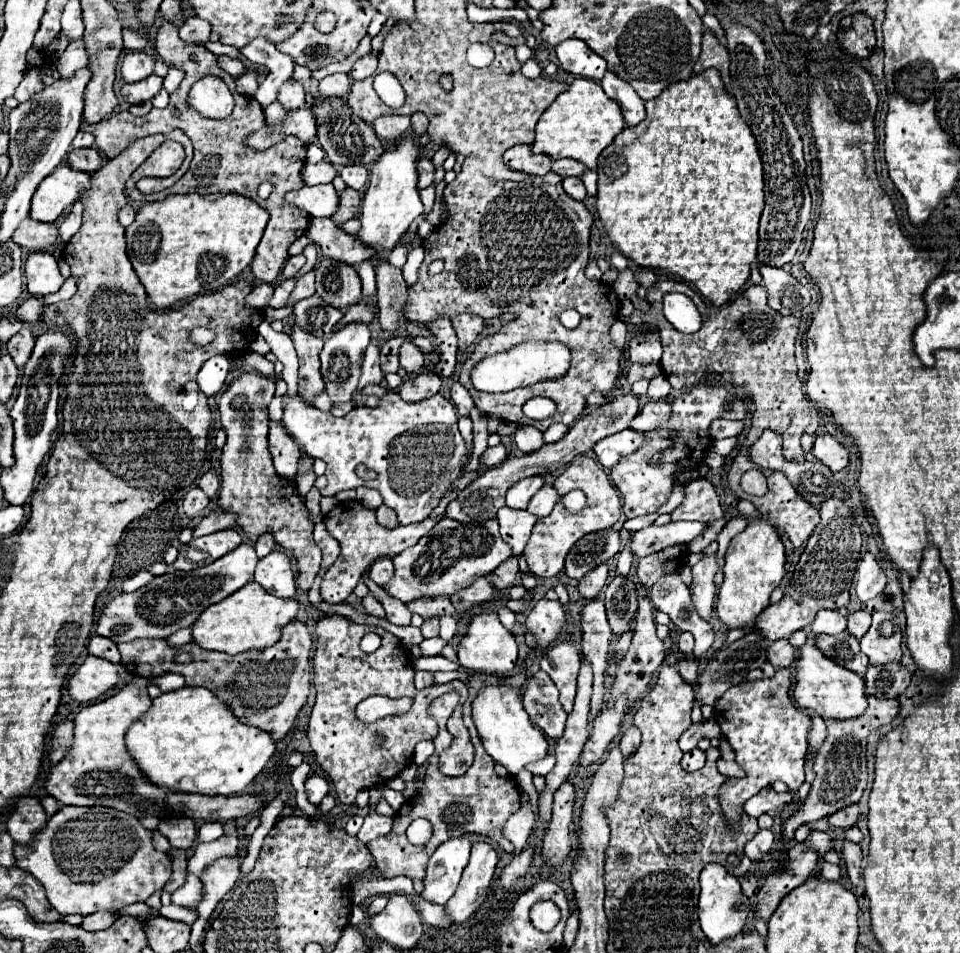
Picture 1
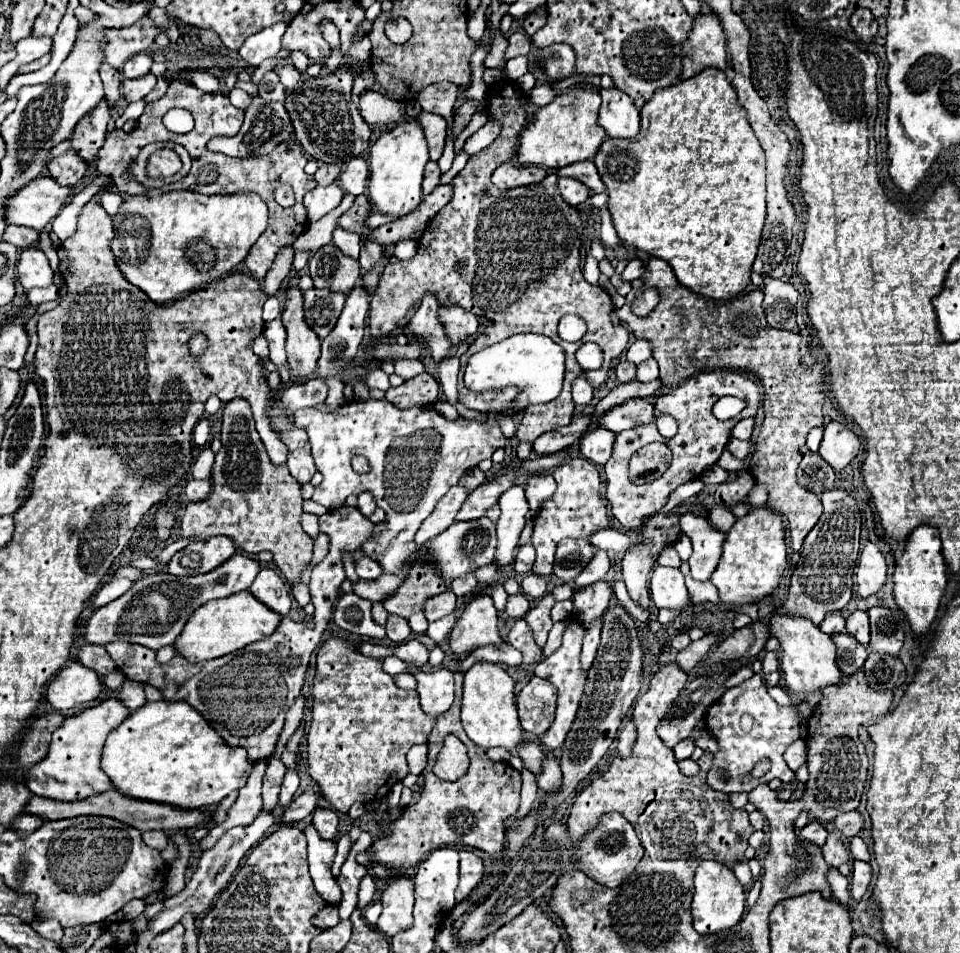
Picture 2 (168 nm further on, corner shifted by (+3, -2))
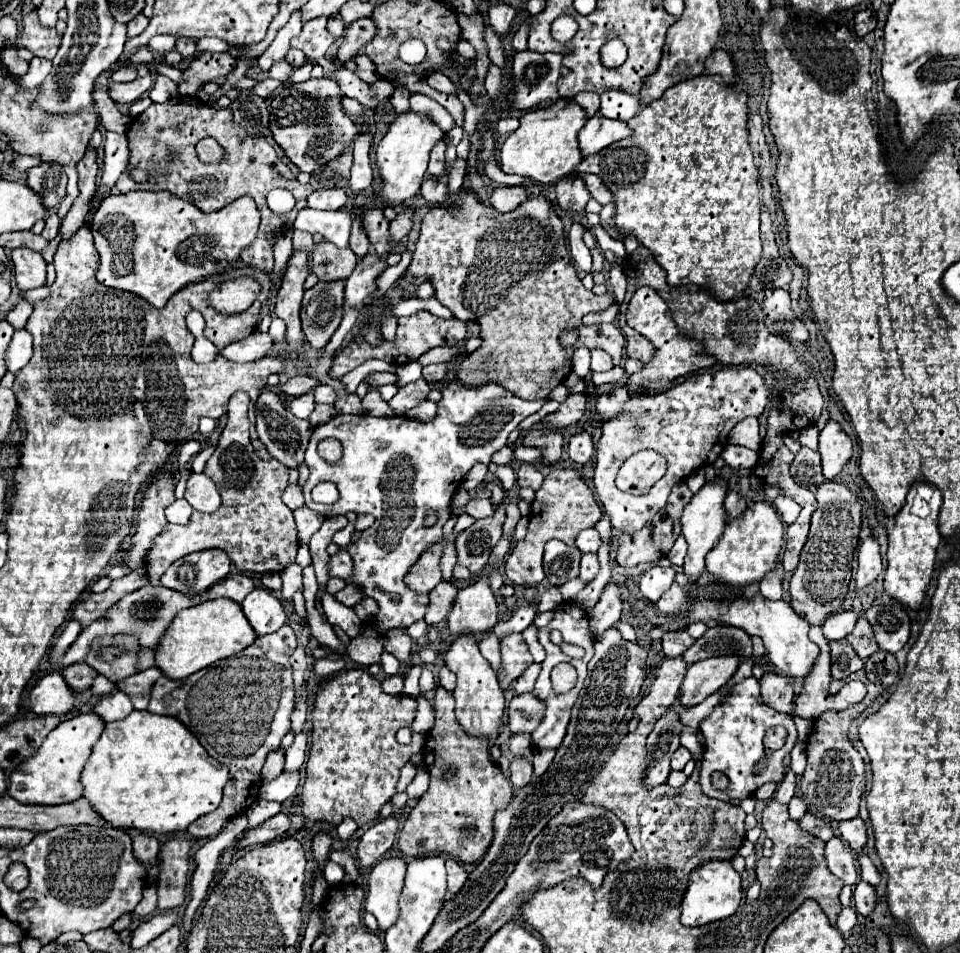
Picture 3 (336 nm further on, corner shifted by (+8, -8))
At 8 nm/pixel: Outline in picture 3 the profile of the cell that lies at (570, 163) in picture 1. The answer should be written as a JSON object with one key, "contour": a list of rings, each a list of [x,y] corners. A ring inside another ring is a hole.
{"contour":[[[586,173],[586,175],[582,175],[582,181],[586,183],[590,195],[592,195],[600,205],[606,205],[606,203],[612,201],[612,193],[606,189],[606,185],[604,185],[596,175]]]}

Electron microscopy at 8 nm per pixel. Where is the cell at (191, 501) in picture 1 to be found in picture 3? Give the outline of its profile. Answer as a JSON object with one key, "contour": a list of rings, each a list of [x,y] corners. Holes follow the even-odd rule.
{"contour":[[[192,473],[188,483],[186,483],[186,493],[184,499],[198,511],[214,513],[220,507],[220,493],[214,485],[214,481],[206,475],[196,475]]]}

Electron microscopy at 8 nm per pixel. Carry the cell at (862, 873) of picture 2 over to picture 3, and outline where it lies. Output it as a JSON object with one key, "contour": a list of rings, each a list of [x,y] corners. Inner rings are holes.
{"contour":[[[860,881],[860,883],[854,887],[852,899],[854,899],[856,911],[858,911],[860,915],[866,917],[866,915],[870,915],[872,909],[874,909],[874,903],[876,903],[876,891],[874,891],[874,887],[872,887],[870,883]]]}

